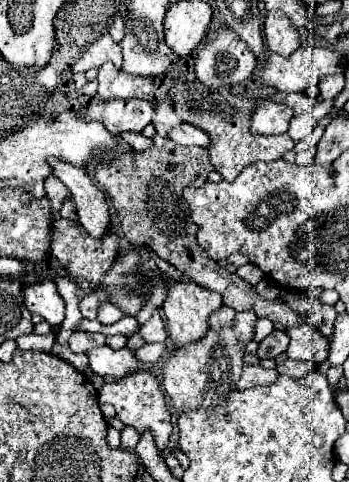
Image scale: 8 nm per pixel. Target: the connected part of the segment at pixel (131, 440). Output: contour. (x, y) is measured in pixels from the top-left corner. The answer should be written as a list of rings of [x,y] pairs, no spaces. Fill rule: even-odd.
[[[124,427],[124,429],[122,429],[122,445],[120,445],[120,447],[126,449],[126,451],[132,451],[132,449],[136,449],[138,439],[140,439],[140,435],[138,435],[136,429]]]

